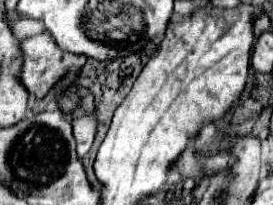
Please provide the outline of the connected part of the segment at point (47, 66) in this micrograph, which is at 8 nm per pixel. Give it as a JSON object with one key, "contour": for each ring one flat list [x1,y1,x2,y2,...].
{"contour":[[46,32,22,40,22,70,18,82,36,98,44,98,70,70,80,70,86,56,66,54]]}

